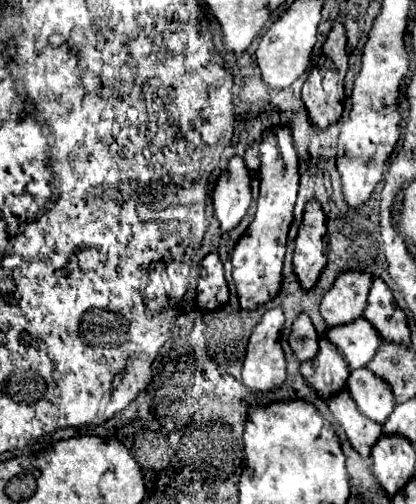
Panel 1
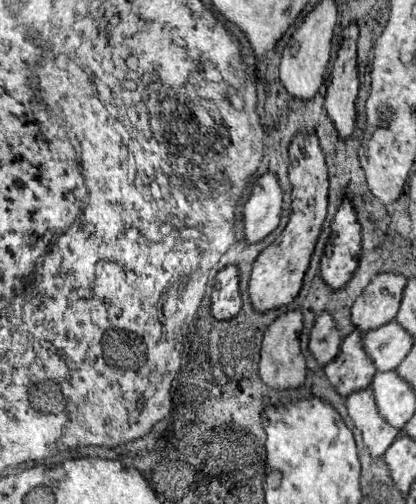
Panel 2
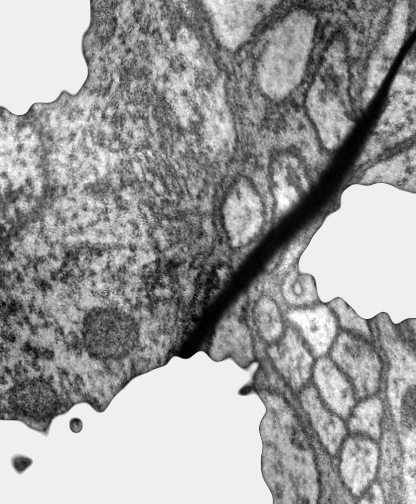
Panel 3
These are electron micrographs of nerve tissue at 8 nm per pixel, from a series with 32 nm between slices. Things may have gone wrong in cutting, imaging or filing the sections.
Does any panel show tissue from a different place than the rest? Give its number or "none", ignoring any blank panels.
none

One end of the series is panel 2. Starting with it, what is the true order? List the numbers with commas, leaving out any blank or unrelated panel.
2, 1, 3

